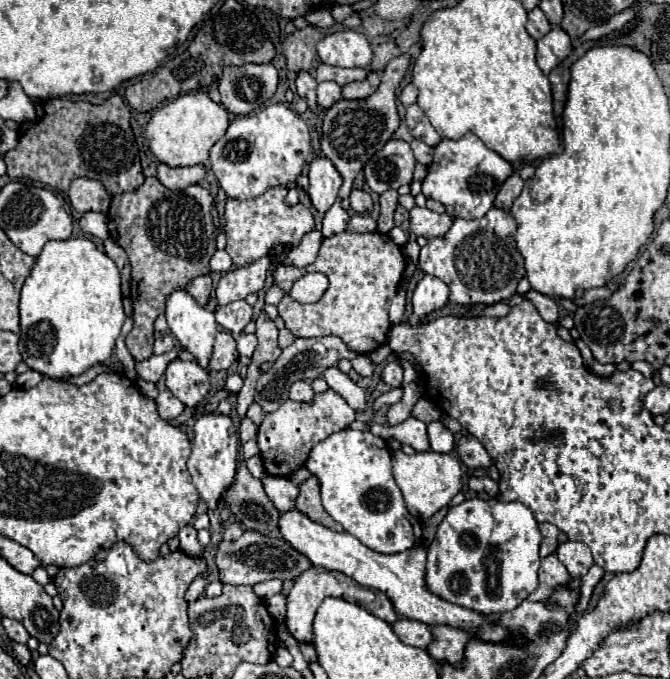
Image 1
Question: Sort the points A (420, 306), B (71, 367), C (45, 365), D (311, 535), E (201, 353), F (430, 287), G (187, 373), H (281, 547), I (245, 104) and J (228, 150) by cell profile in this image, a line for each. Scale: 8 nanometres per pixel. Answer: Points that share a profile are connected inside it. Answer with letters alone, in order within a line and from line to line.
A F
B C
D
E
G
H
I
J

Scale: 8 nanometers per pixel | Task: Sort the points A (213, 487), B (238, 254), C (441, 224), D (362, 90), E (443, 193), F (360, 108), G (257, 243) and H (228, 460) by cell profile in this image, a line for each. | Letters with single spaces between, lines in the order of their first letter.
A H
B G
C
D
E
F

